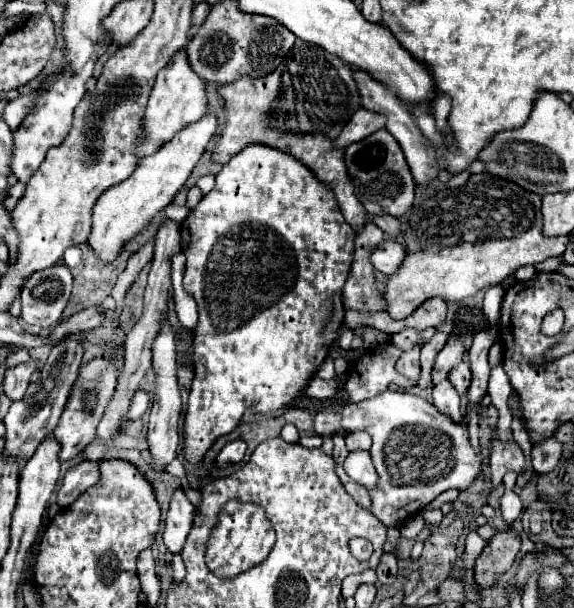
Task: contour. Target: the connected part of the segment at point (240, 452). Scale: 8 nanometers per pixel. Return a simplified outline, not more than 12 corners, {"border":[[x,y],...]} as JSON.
{"border":[[230,441],[216,455],[218,467],[242,461],[246,443]]}

